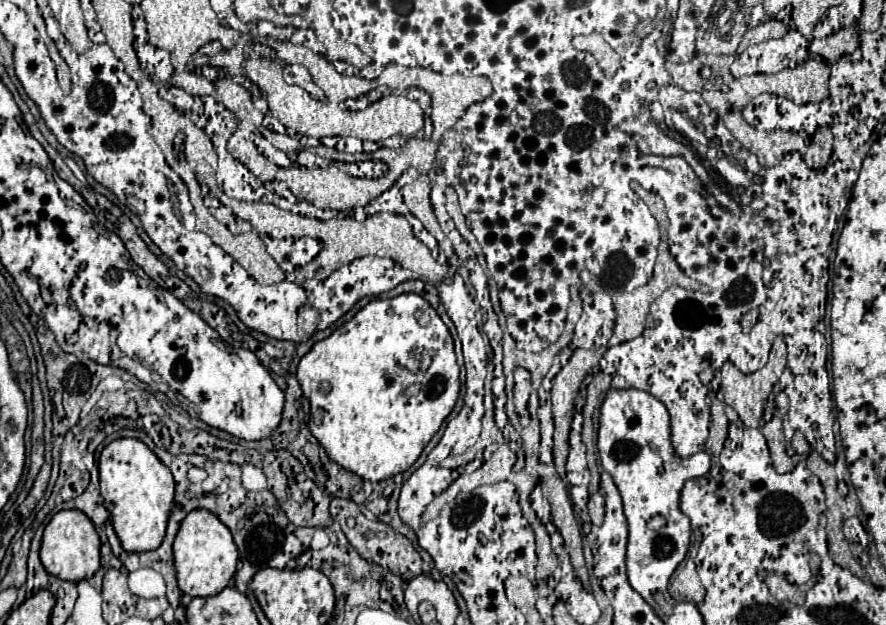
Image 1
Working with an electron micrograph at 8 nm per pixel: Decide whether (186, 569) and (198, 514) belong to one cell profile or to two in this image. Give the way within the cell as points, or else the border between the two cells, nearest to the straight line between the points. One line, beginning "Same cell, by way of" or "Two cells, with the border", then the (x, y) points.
Same cell, by way of (191, 541)

